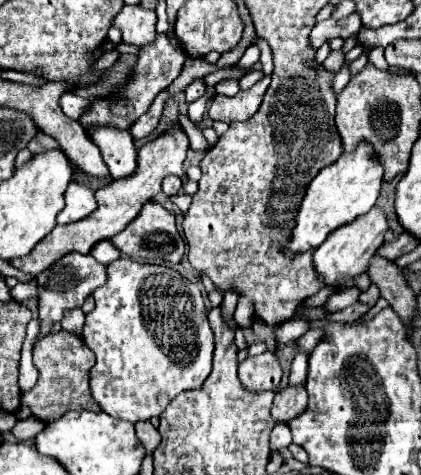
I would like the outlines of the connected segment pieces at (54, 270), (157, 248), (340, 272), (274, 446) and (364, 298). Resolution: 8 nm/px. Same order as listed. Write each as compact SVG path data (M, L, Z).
M70 252L56 260L50 268L46 268L38 276L38 286L40 286L40 320L42 320L42 334L46 336L50 332L52 322L60 322L64 310L82 306L84 298L92 294L94 288L106 282L106 272L100 262L96 262L90 254L80 254L80 252Z
M150 202L142 212L140 216L136 216L134 222L130 222L126 226L126 230L118 232L116 236L112 236L112 244L126 256L130 258L136 258L136 260L166 260L170 264L180 264L182 256L184 256L184 240L176 228L176 220L174 220L174 214L168 212L162 204L158 202Z
M380 206L372 208L368 214L360 216L358 220L352 220L352 224L344 224L340 228L336 228L336 232L332 232L324 240L324 244L320 244L320 248L316 248L316 252L314 252L314 266L316 266L318 274L324 276L326 286L350 288L352 286L350 278L360 272L366 272L372 254L384 242L386 230L388 230L388 216Z
M276 424L274 430L272 430L272 434L270 434L270 450L278 452L278 450L286 448L290 442L292 442L290 428L286 424Z
M371 284L369 289L365 292L363 292L360 296L359 296L359 301L361 303L367 304L370 307L373 307L377 300L380 297L380 292L378 290L378 287L375 284Z

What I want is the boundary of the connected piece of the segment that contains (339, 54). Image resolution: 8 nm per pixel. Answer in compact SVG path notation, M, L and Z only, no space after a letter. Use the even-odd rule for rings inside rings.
M332 50L328 54L328 58L324 60L324 66L332 68L332 72L338 72L340 66L342 66L342 62L344 62L344 52L342 50Z

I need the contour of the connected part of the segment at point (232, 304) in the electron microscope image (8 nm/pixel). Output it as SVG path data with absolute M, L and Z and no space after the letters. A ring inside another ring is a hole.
M230 290L228 294L224 294L224 300L222 300L222 318L226 318L228 320L228 324L230 324L230 328L236 328L236 324L234 324L234 311L238 302L238 295L234 292L234 290Z

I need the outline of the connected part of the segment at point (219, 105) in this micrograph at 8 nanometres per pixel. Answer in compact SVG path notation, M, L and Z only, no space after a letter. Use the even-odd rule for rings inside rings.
M264 76L250 90L240 90L232 98L218 94L212 100L212 106L210 106L210 118L222 120L226 124L230 124L230 122L246 122L260 108L262 96L264 96L264 92L266 92L269 85L270 76Z

